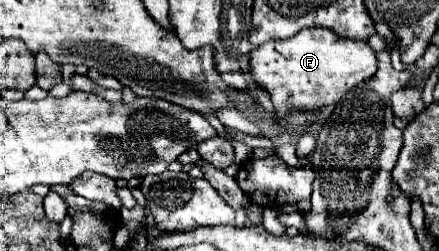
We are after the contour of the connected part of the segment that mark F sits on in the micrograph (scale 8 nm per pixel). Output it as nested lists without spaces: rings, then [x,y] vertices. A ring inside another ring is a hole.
[[[322,28],[300,30],[288,40],[270,40],[250,54],[252,80],[270,92],[276,114],[336,104],[348,90],[368,80],[374,70],[378,70],[378,62],[368,42],[342,38]]]

